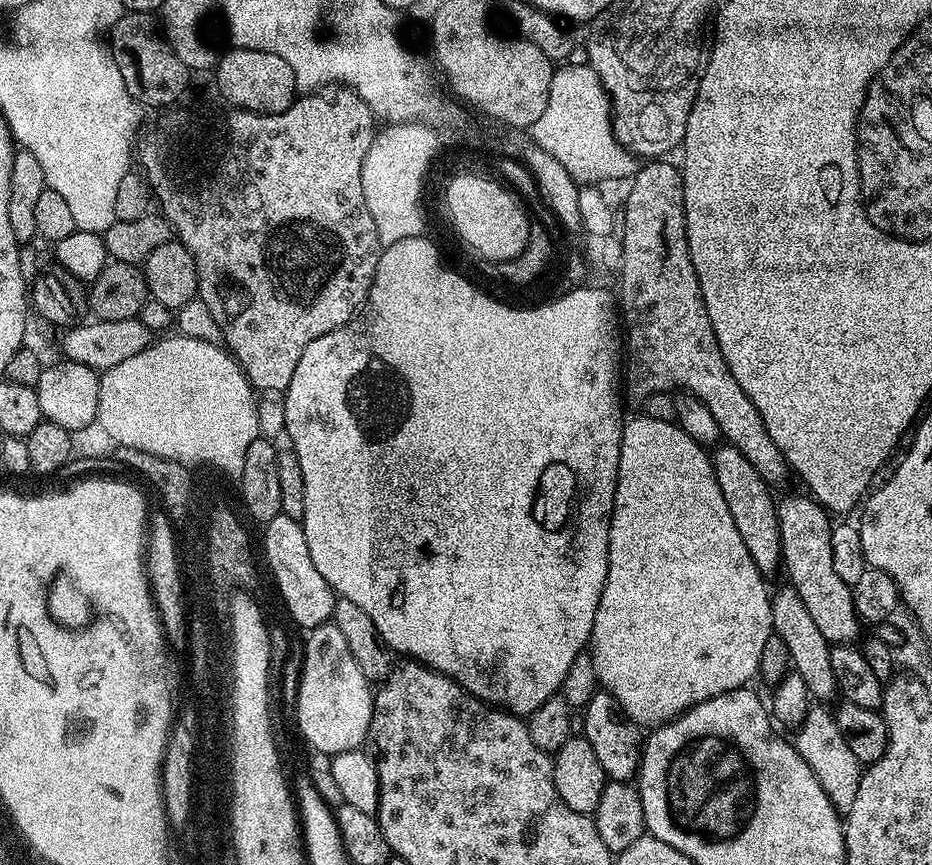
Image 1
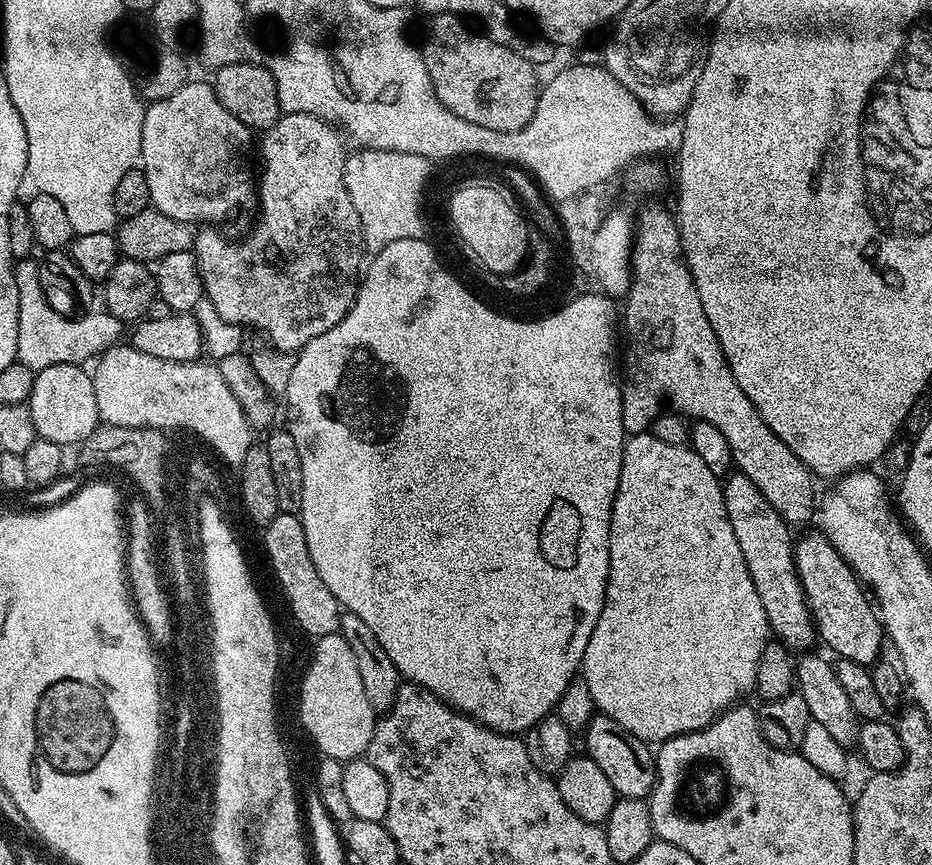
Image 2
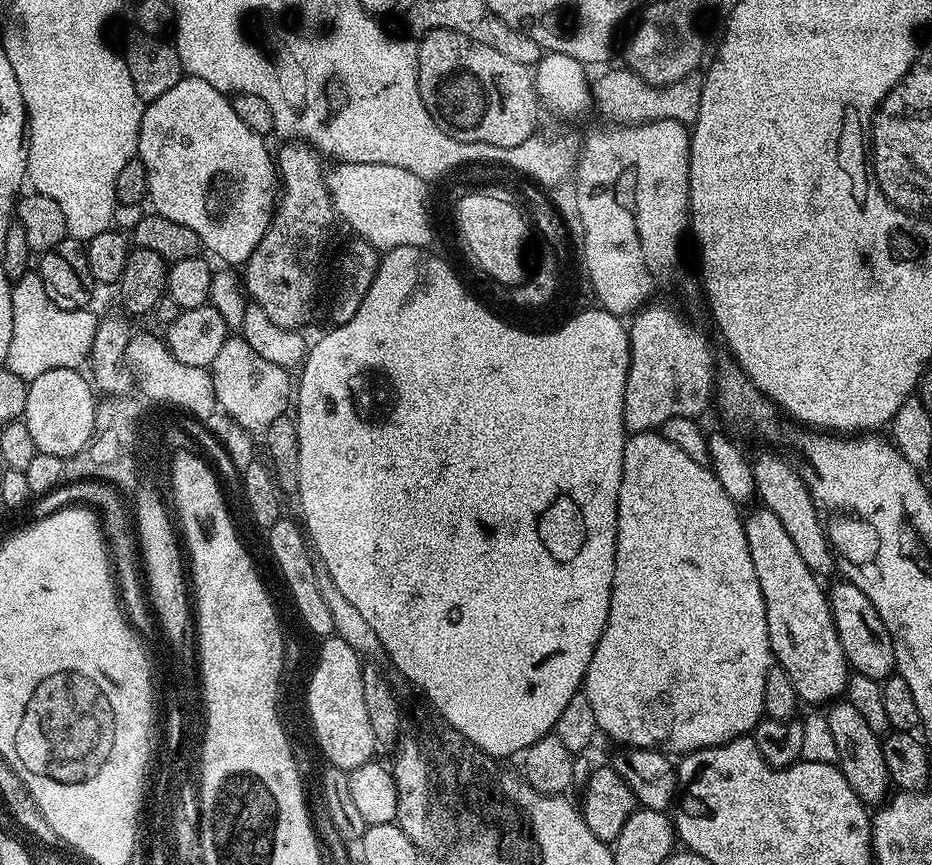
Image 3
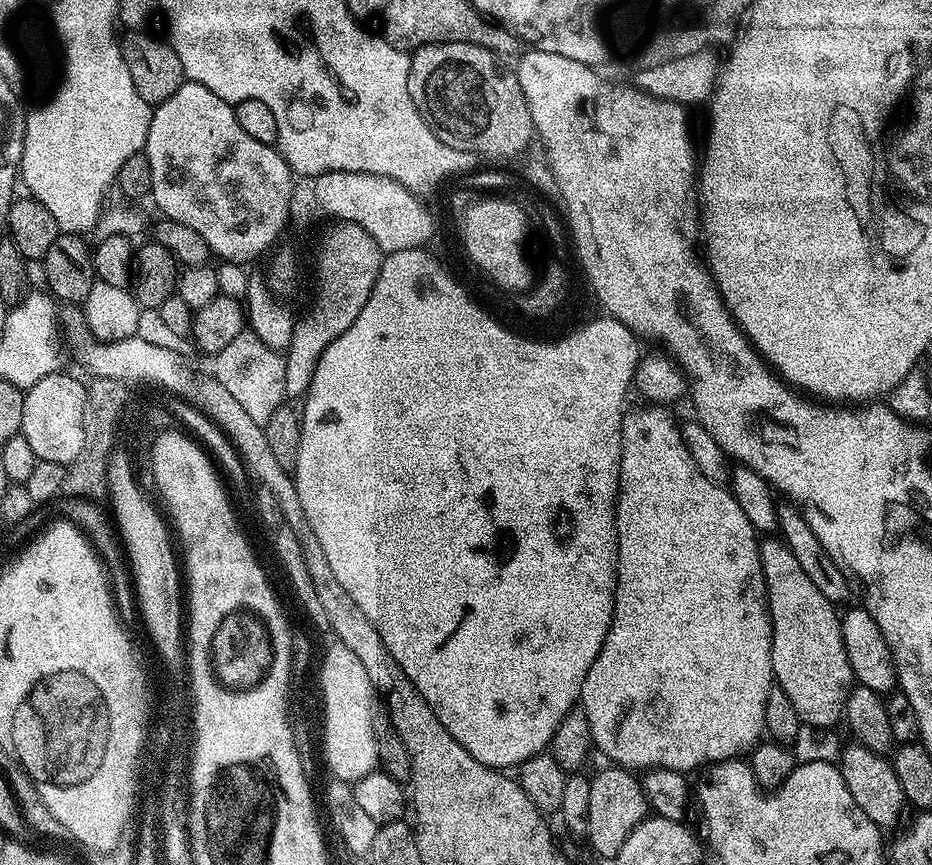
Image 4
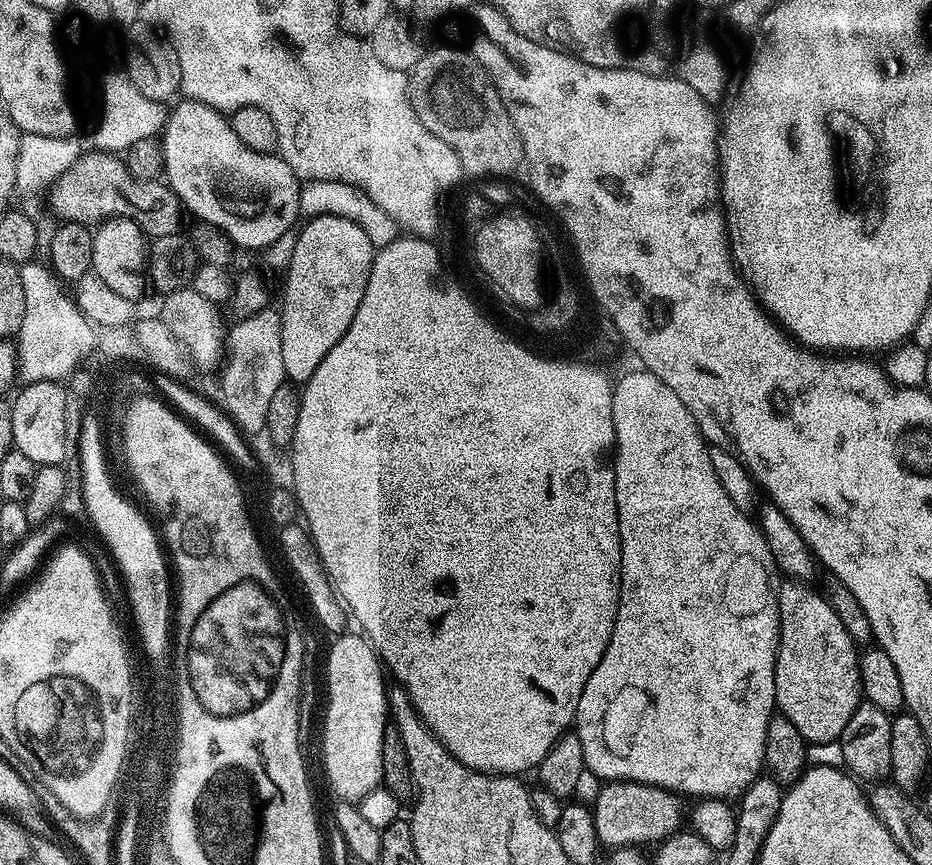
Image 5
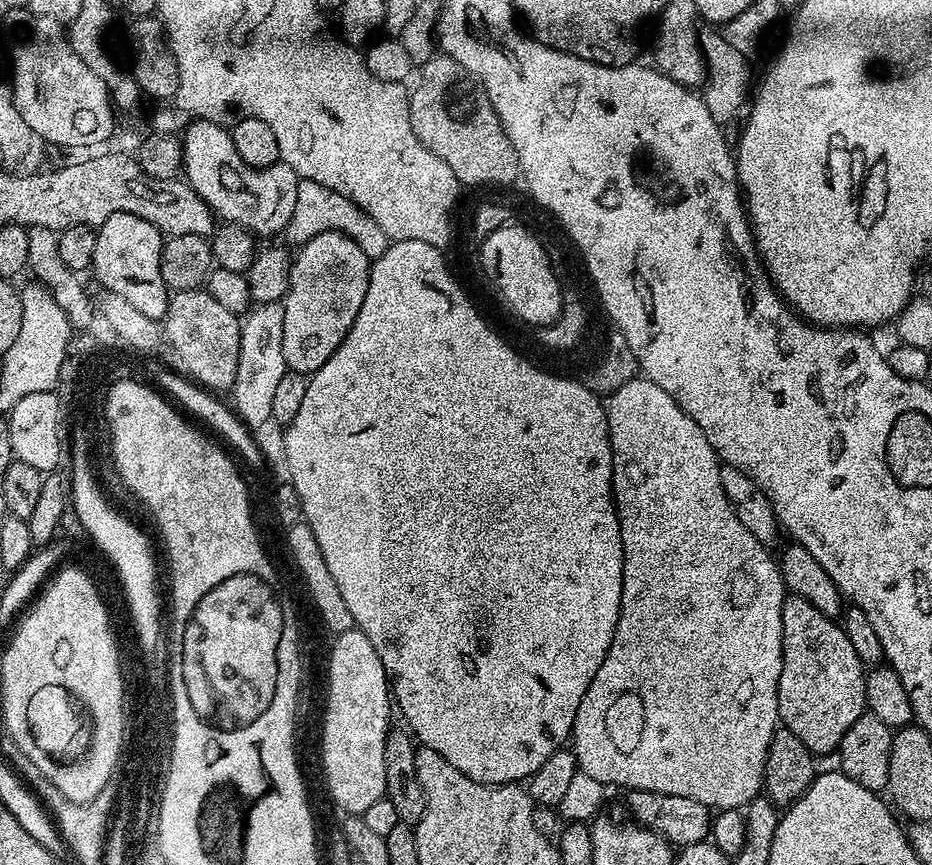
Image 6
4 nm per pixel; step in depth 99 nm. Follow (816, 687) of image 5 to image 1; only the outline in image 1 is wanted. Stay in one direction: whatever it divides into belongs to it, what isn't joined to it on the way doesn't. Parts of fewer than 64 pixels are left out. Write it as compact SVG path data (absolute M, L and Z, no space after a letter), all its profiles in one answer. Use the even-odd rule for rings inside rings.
M724 442L711 453L712 469L718 478L718 490L722 490L722 498L726 498L726 506L730 506L730 515L734 518L734 526L738 526L738 534L742 534L742 542L746 542L746 550L750 550L750 558L754 566L758 566L761 574L769 574L781 567L780 531L778 530L778 514L776 500L772 496L773 489L750 466L746 454L734 445Z

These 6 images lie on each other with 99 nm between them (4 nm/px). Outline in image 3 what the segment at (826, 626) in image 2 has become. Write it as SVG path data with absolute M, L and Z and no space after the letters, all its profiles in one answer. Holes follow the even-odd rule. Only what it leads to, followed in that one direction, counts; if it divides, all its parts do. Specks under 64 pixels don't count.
M841 579L831 589L827 589L826 595L832 606L834 626L838 630L838 642L842 642L842 650L848 659L849 669L853 673L865 676L871 680L883 682L887 676L896 672L896 655L894 654L894 642L890 638L890 630L878 618L878 610L874 610L874 602L858 590L850 581Z

